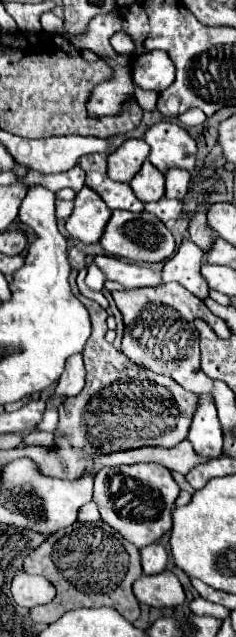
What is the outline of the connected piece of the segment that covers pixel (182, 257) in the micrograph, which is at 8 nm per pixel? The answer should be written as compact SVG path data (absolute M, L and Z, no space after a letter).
M183 240L179 250L163 266L163 282L177 282L199 300L209 296L207 280L201 276L201 262L205 252L191 240Z

